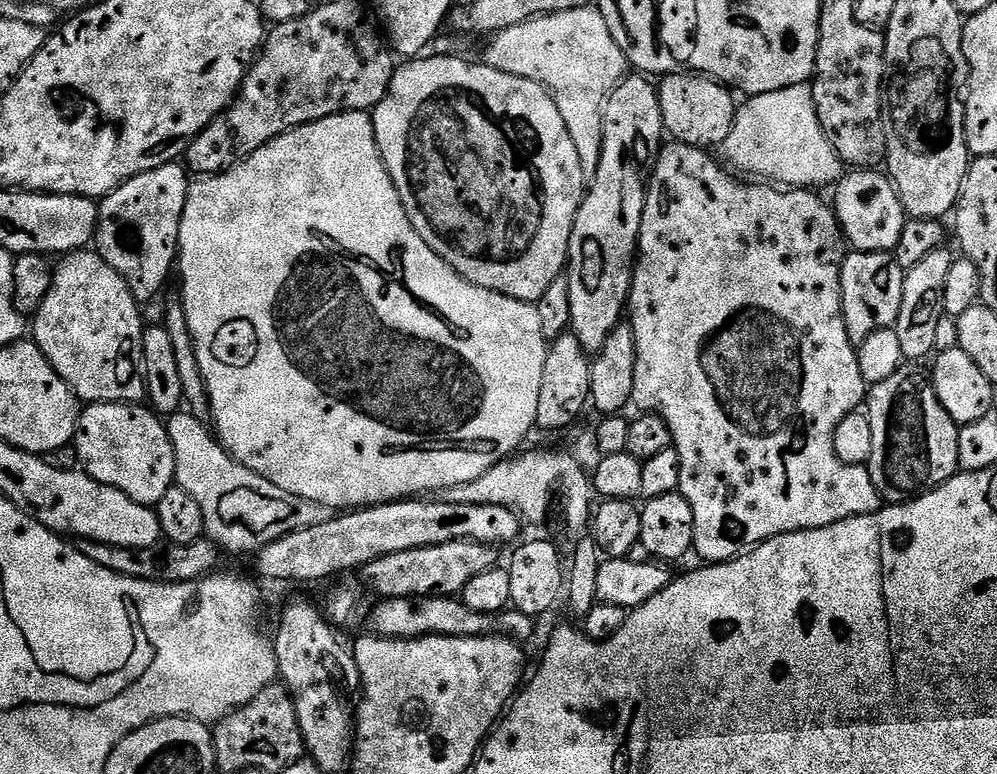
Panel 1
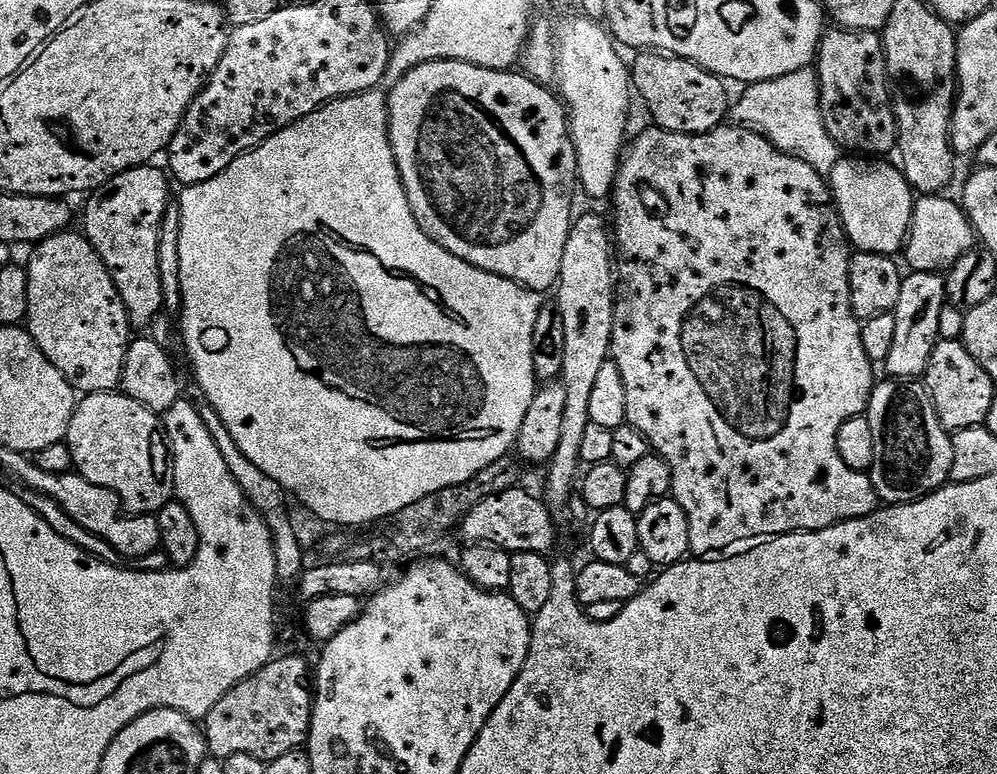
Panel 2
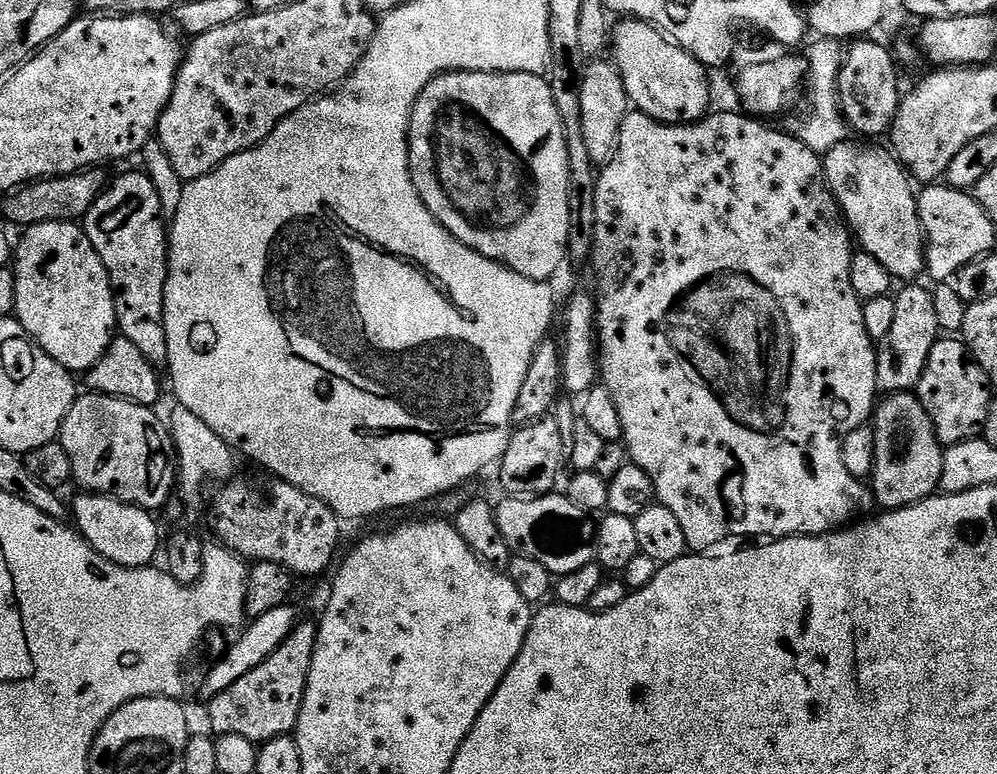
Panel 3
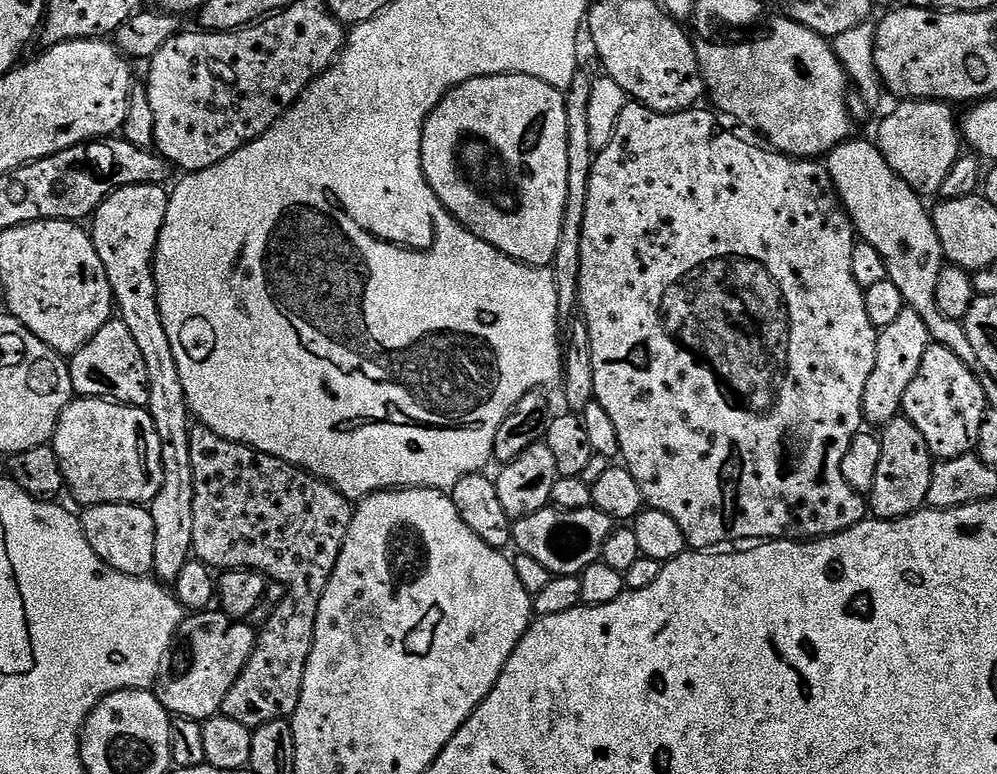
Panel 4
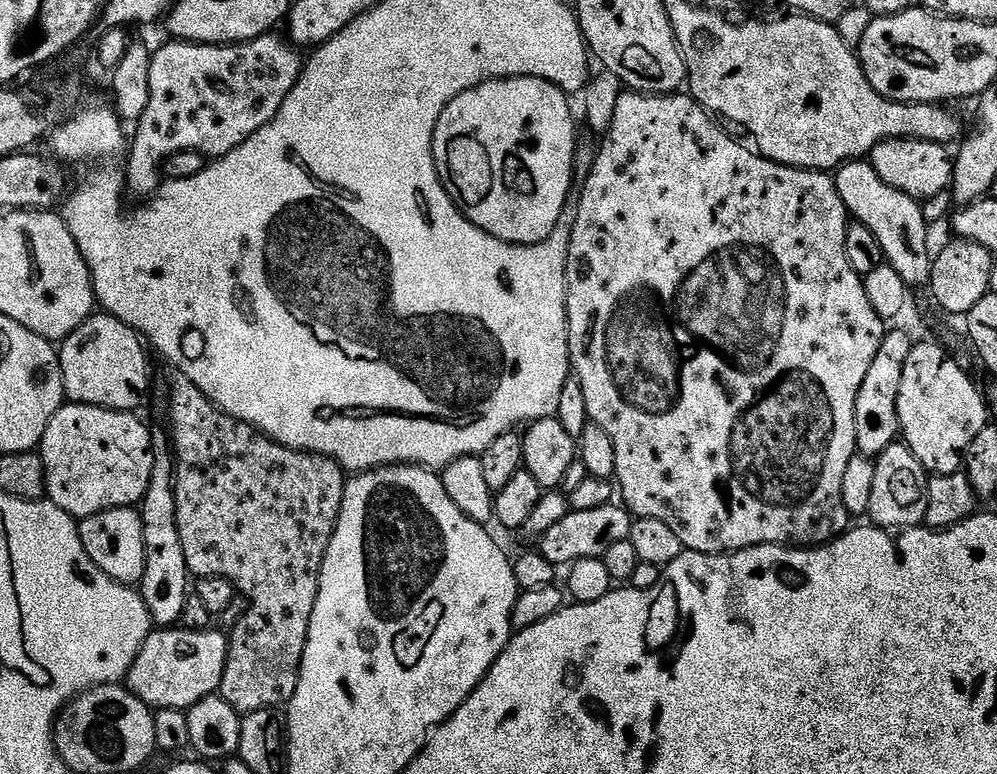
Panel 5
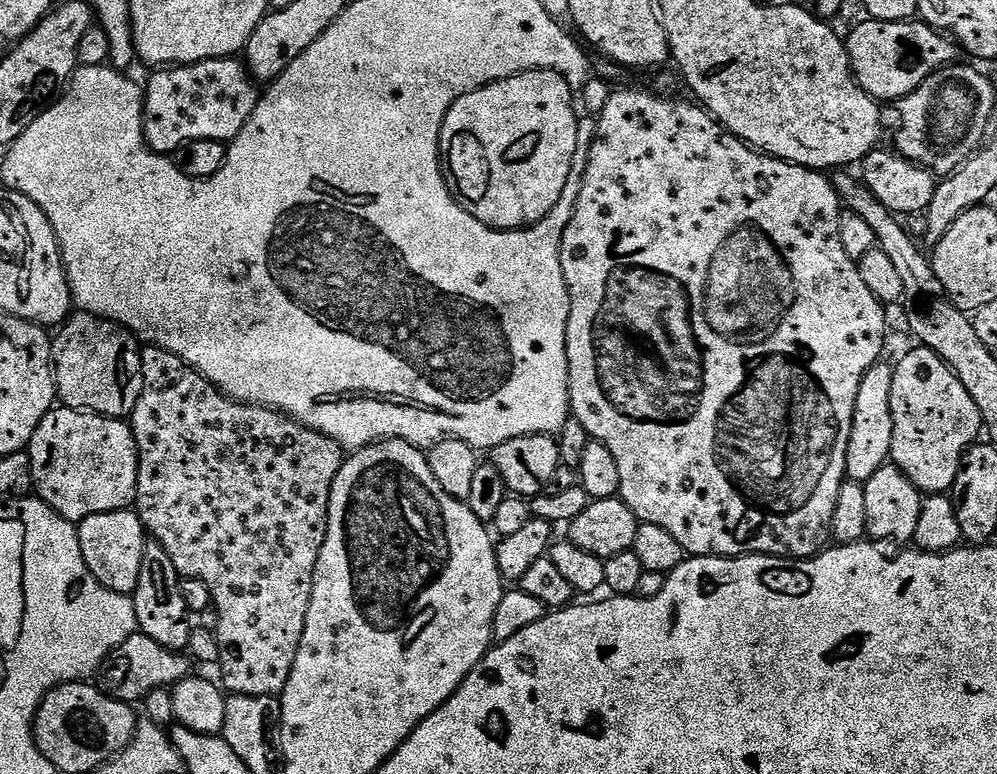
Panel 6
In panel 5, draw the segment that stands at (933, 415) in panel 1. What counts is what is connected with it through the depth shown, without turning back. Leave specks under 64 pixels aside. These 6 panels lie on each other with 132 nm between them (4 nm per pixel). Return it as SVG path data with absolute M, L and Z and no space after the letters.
M897 442L888 447L885 452L875 457L876 469L874 470L874 490L870 493L870 506L868 507L867 519L875 527L885 530L907 530L924 524L924 515L928 509L928 481L930 474L914 458L914 454L903 442Z

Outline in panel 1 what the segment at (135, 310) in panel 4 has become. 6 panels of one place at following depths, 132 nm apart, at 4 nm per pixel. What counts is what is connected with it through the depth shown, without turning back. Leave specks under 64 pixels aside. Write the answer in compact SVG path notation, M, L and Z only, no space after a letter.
M157 170L131 176L98 204L100 217L95 247L100 257L118 270L137 302L154 299L178 264L180 219L186 206L186 195L168 196L168 174Z

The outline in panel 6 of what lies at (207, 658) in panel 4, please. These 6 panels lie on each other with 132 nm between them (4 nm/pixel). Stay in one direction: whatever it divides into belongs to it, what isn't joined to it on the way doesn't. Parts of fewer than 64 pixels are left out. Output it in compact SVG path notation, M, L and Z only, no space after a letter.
M134 634L108 655L106 667L103 669L105 672L102 688L115 700L135 705L143 701L144 696L150 694L150 690L171 689L173 684L188 677L190 674L188 664L190 665L189 657L183 651L162 646L149 636Z

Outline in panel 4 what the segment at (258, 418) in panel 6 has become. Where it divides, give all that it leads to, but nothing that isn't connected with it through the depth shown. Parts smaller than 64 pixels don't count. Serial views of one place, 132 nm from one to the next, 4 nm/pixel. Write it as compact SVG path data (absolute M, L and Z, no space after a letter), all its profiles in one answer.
M196 426L192 429L190 462L194 470L194 542L192 543L192 551L195 559L202 561L203 564L208 565L213 570L237 572L243 568L249 568L251 572L261 572L269 581L275 582L277 580L282 587L288 588L284 592L284 597L280 600L280 605L273 610L272 617L265 622L264 629L262 627L259 629L252 656L246 662L238 682L234 682L230 694L226 694L222 715L226 718L234 718L234 722L242 722L242 726L253 730L275 720L288 720L296 712L296 707L300 701L300 691L302 690L302 682L306 674L306 662L310 658L310 650L314 642L318 606L322 602L322 594L326 594L326 586L334 574L334 566L338 562L338 554L342 550L344 539L350 530L350 522L352 521L352 513L354 511L353 501L345 498L332 484L328 484L318 476L313 476L311 472L306 472L302 468L295 468L293 464L287 464L273 456L267 456L264 452L255 452L253 448L247 448L244 444L230 442L226 438L214 434L214 430L203 426Z

